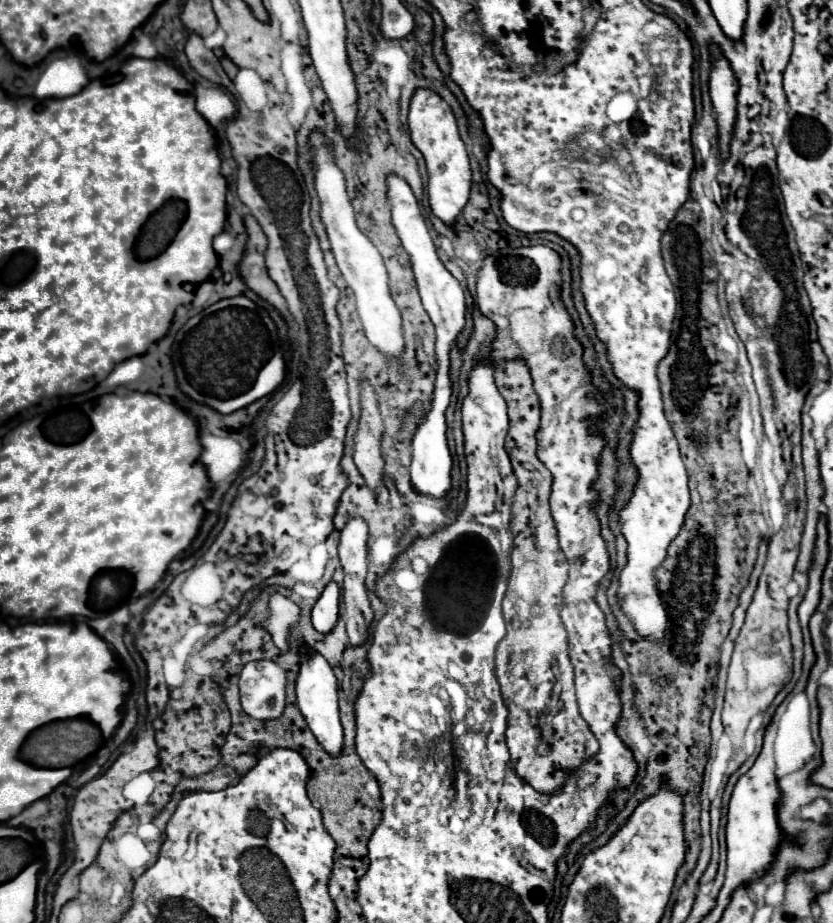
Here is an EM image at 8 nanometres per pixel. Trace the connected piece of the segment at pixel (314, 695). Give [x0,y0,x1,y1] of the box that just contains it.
[295,652,343,756]

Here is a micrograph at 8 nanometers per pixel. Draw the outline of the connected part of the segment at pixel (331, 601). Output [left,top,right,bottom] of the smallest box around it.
[311,582,341,632]

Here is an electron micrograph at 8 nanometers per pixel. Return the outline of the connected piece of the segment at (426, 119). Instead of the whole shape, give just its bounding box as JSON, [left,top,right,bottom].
[409,88,471,228]

